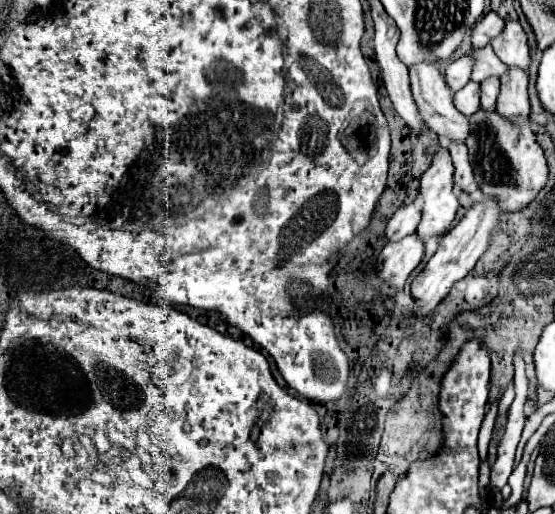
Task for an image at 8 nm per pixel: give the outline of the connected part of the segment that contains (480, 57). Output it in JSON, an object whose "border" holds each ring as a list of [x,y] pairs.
{"border":[[[485,45],[483,49],[471,49],[469,55],[473,57],[475,65],[473,65],[473,71],[471,71],[471,81],[477,81],[481,83],[483,79],[495,75],[495,77],[501,77],[505,73],[505,65],[499,61],[499,57],[493,53],[491,45]]]}

